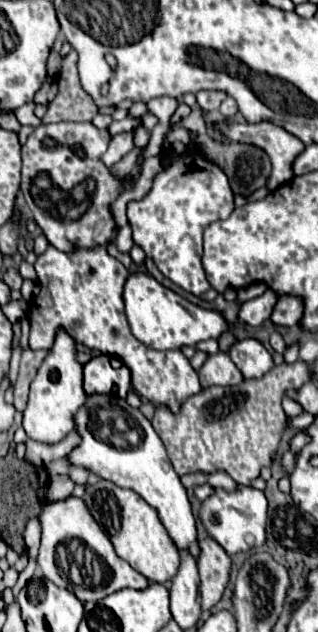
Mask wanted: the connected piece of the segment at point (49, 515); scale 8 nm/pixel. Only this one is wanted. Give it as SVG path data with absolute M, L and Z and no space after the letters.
M68 497L62 501L48 503L40 513L42 523L42 545L38 549L38 567L44 577L54 585L72 591L82 603L98 601L120 589L146 589L150 579L132 569L120 559L106 537L106 533L94 523L92 515L80 497Z

